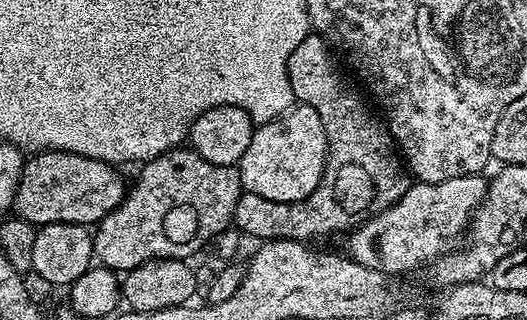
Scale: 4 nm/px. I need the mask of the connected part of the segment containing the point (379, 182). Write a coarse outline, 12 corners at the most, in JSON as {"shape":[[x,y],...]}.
{"shape":[[311,31],[287,64],[321,115],[325,171],[314,226],[346,230],[405,195],[386,124]]}

